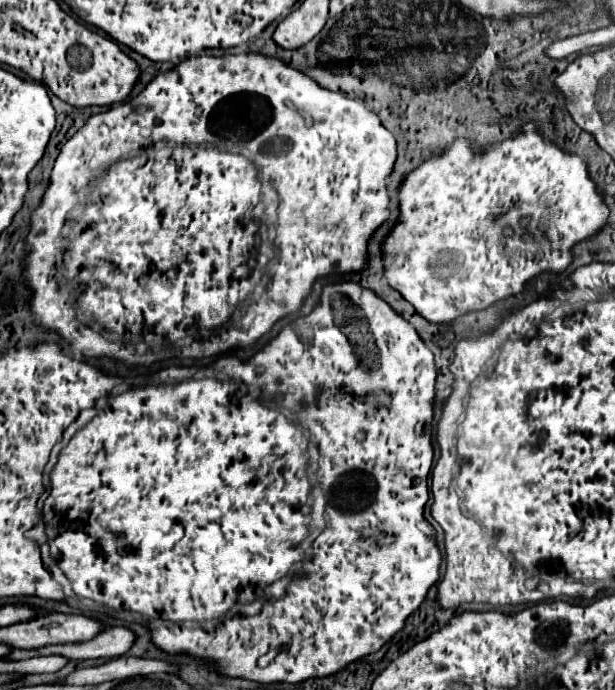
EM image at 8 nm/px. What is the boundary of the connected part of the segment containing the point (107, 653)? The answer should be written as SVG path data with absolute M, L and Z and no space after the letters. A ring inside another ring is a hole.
M115 626L115 628L105 628L101 630L95 638L85 640L85 642L67 642L67 644L51 644L51 646L41 646L33 650L21 650L13 648L3 660L25 660L25 658L35 658L35 656L51 656L59 654L65 656L67 660L85 660L85 658L117 658L123 656L135 642L135 634L127 628Z

